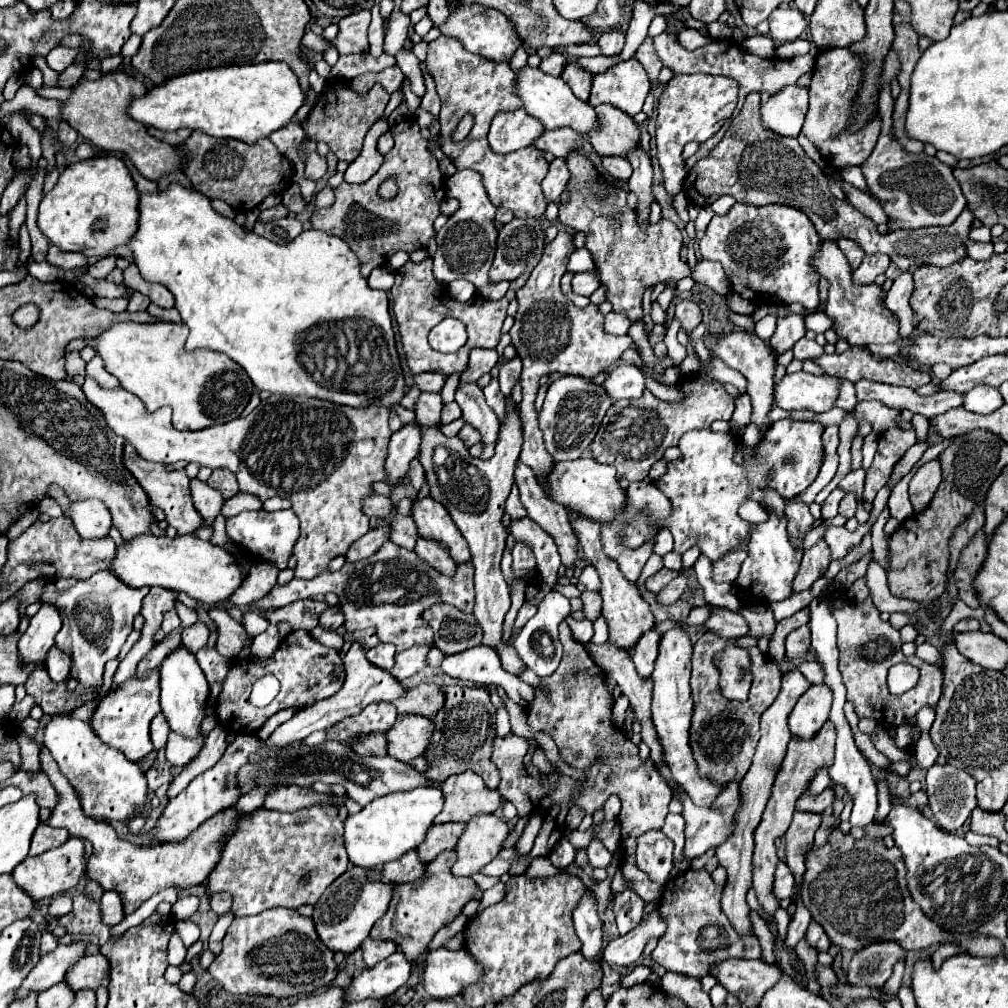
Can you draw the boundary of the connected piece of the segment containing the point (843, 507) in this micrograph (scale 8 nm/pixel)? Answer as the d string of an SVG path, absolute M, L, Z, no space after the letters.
M848 493L839 504L838 514L850 519L855 516L856 508L857 501L855 495L853 493Z

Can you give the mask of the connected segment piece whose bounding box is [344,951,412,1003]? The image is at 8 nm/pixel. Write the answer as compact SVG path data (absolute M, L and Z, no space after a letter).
M396 951L388 959L366 967L352 983L344 989L344 1001L364 1001L364 999L382 999L398 991L410 977L410 961L402 951Z

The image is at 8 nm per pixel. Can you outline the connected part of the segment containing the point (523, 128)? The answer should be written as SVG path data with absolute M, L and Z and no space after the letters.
M524 109L500 111L492 119L488 141L494 153L506 155L534 145L542 131L544 125L540 125L540 121L536 121L536 117L530 117Z

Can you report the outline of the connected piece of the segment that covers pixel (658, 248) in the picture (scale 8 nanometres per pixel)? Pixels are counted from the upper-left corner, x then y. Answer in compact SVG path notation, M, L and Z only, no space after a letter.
M580 149L568 153L566 165L570 171L570 199L564 205L560 203L558 219L566 231L582 231L586 235L585 247L592 254L601 284L607 286L606 300L612 304L614 313L624 313L630 321L640 321L644 317L644 291L666 279L674 283L682 277L692 277L696 285L704 285L718 295L730 293L730 283L720 263L702 260L696 267L690 267L678 257L682 235L676 223L662 219L656 225L648 225L648 229L640 229L636 209L630 209L626 203L628 191L624 187L604 179Z

